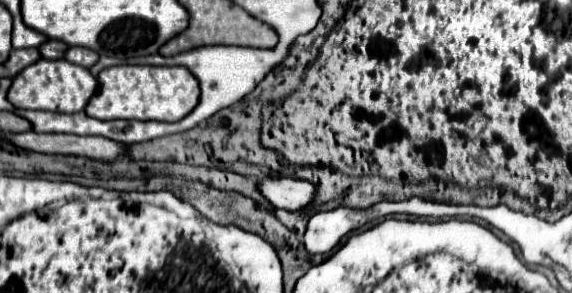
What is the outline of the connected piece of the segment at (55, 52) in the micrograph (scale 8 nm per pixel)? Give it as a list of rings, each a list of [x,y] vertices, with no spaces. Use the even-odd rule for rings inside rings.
[[[49,39],[49,41],[45,41],[45,43],[39,47],[39,51],[43,53],[45,59],[61,59],[67,49],[69,49],[67,43],[55,41],[55,39]]]

